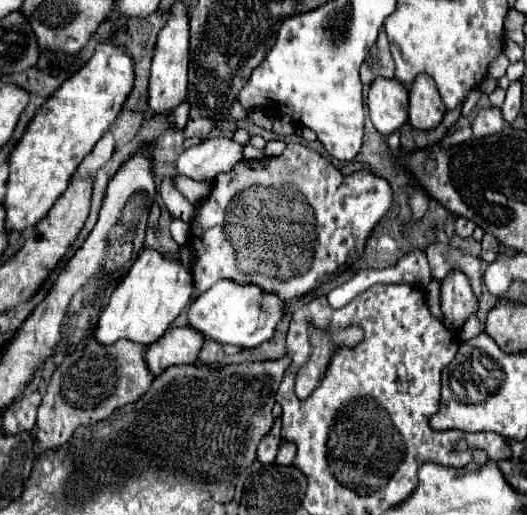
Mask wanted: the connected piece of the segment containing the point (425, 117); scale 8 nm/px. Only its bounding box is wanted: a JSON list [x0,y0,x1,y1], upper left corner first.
[409,74,447,130]

